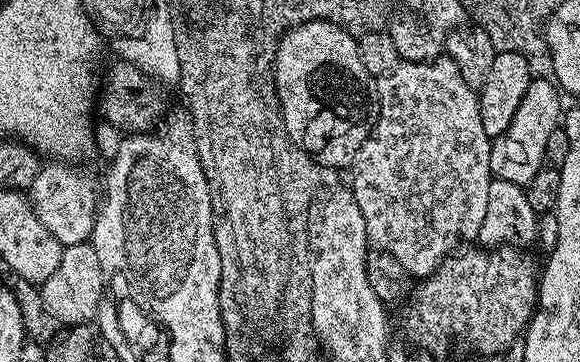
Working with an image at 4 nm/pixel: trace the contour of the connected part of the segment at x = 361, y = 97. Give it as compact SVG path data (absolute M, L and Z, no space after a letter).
M326 19L301 23L285 32L281 46L277 48L275 82L277 96L281 99L281 116L294 143L326 169L352 168L363 141L367 141L373 132L381 104L377 96L377 79L367 73L367 69L363 69L357 39L345 28L337 23L328 23Z

